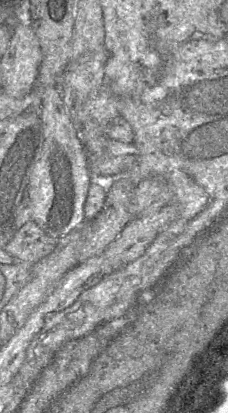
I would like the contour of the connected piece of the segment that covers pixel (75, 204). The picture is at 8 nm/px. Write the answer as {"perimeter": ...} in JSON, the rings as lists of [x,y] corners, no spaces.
{"perimeter":[[[58,85],[41,91],[39,112],[44,143],[29,179],[27,195],[31,203],[32,221],[47,235],[58,240],[79,229],[86,221],[84,204],[94,176],[80,134],[66,110]]]}

